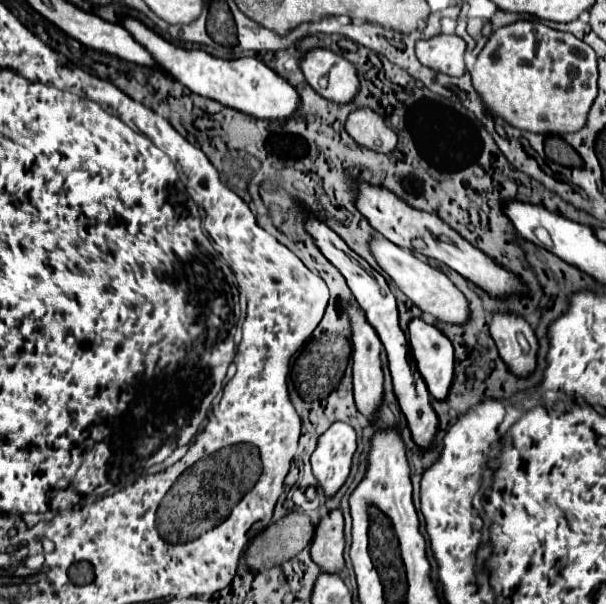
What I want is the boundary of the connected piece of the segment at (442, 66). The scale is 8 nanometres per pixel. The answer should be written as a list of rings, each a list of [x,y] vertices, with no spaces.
[[[435,35],[427,41],[417,41],[417,59],[421,65],[451,75],[461,77],[465,73],[465,41],[457,35]]]

